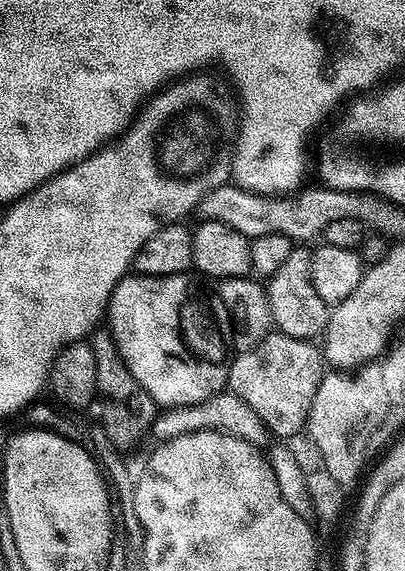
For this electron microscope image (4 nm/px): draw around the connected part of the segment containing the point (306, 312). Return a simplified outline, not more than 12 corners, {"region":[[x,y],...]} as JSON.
{"region":[[292,246],[265,286],[278,334],[324,334],[313,251]]}

